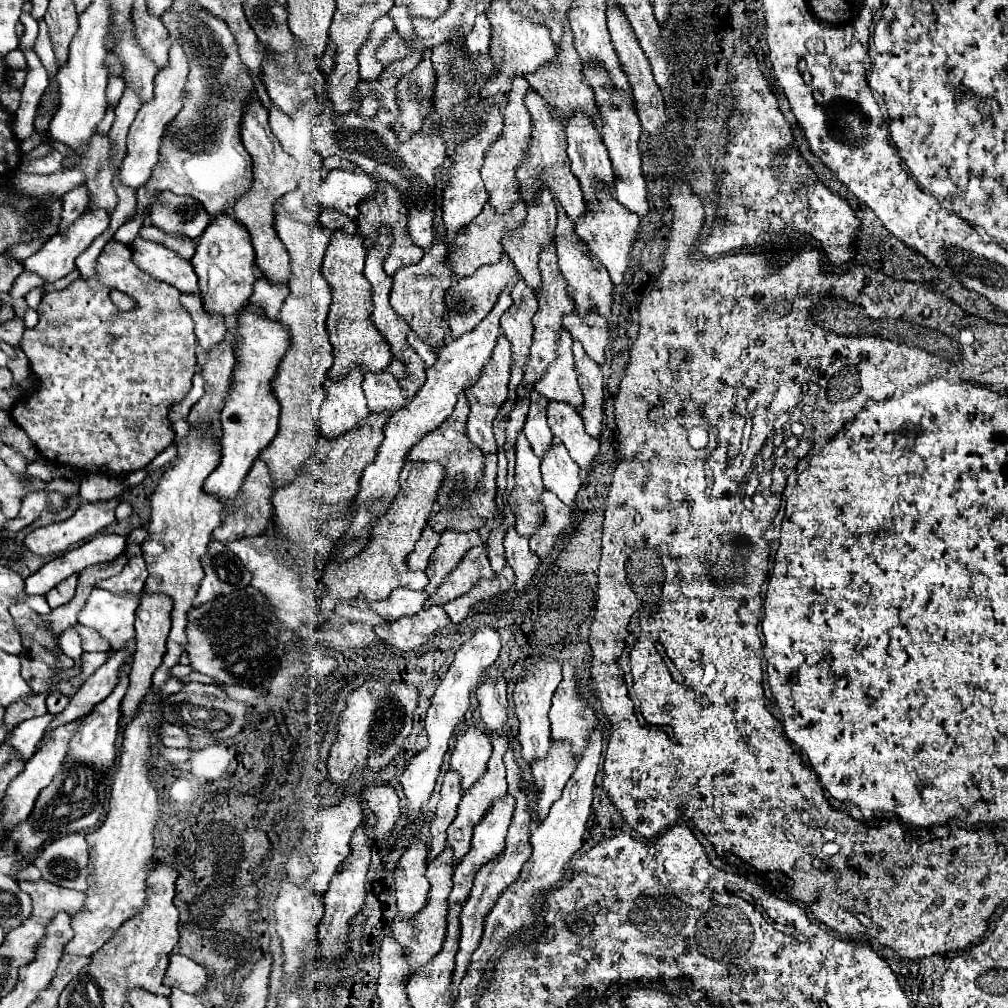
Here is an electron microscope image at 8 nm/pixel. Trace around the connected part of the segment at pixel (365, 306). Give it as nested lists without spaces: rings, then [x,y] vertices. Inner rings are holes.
[[[332,232],[322,264],[322,274],[332,288],[332,304],[326,320],[326,330],[334,348],[334,364],[328,372],[332,380],[344,378],[354,368],[358,368],[362,374],[382,372],[392,362],[386,340],[378,334],[378,330],[374,330],[374,326],[370,326],[370,282],[366,282],[362,274],[364,258],[366,250],[358,234]]]

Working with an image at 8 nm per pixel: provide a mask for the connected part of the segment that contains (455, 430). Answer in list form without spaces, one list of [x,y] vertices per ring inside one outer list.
[[[462,394],[462,398],[458,398],[458,404],[462,404],[462,424],[458,420],[444,422],[438,430],[434,430],[434,434],[430,434],[422,442],[418,442],[418,446],[414,446],[414,450],[410,450],[410,458],[408,458],[408,460],[438,462],[446,468],[446,486],[440,486],[438,496],[436,496],[436,502],[440,504],[442,510],[456,510],[464,502],[468,502],[478,492],[476,488],[480,488],[480,482],[484,476],[484,454],[466,436],[466,420],[468,420],[470,408],[468,408],[468,400],[464,394]]]

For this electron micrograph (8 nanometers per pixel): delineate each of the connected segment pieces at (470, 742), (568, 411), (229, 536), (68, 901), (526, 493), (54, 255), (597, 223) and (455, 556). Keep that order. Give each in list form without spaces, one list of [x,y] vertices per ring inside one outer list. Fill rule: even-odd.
[[[466,728],[456,738],[456,748],[452,752],[450,768],[460,776],[462,792],[470,790],[482,774],[486,774],[486,764],[492,752],[490,736],[480,728]]]
[[[550,402],[548,404],[548,426],[554,438],[566,446],[572,460],[582,470],[592,468],[592,460],[600,452],[600,442],[586,434],[584,422],[572,406],[566,406],[564,402]]]
[[[258,458],[246,476],[246,482],[242,484],[242,494],[238,494],[238,506],[236,506],[234,514],[230,514],[230,518],[222,518],[222,524],[218,526],[218,530],[214,530],[214,540],[232,542],[242,536],[260,536],[262,532],[266,532],[270,528],[270,514],[272,514],[270,498],[272,498],[274,490],[276,488],[274,488],[274,480],[270,476],[270,468],[264,460]]]
[[[46,880],[40,882],[18,882],[20,890],[24,890],[32,900],[32,916],[42,918],[46,922],[54,920],[58,912],[66,912],[70,916],[76,916],[84,908],[84,892],[68,890],[62,886],[54,886]]]
[[[520,432],[516,440],[516,488],[510,494],[510,506],[516,514],[516,532],[530,538],[544,524],[540,496],[544,492],[540,476],[540,460],[530,450],[526,436]]]
[[[82,214],[78,218],[78,222],[74,222],[74,226],[70,226],[70,230],[66,230],[66,234],[54,234],[34,256],[26,258],[22,262],[24,272],[38,274],[48,284],[64,278],[66,274],[70,274],[76,268],[74,260],[94,242],[94,238],[98,238],[108,228],[108,222],[110,222],[108,214]]]
[[[602,198],[602,206],[598,206],[598,210],[588,210],[586,218],[576,226],[576,234],[588,246],[588,252],[608,270],[614,286],[620,286],[624,282],[624,274],[630,270],[630,252],[638,240],[638,226],[638,216],[624,210],[624,206],[614,198]]]
[[[444,532],[440,536],[440,544],[436,546],[430,564],[428,564],[428,586],[424,588],[428,594],[434,594],[440,584],[446,580],[446,576],[458,566],[462,556],[476,544],[480,544],[480,534],[478,532]]]

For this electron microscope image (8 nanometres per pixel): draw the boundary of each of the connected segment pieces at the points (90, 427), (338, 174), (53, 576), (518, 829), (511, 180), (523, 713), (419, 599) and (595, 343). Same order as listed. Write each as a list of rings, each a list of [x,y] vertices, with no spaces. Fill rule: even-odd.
[[[108,242],[98,256],[98,276],[90,282],[76,280],[66,290],[46,294],[38,306],[38,316],[38,326],[26,330],[22,338],[22,352],[28,356],[38,386],[16,400],[12,408],[14,422],[28,434],[44,460],[70,464],[76,471],[85,471],[79,473],[82,476],[94,472],[122,476],[144,468],[172,444],[174,432],[166,416],[168,406],[190,390],[196,372],[194,322],[180,304],[178,290],[142,272],[132,262],[130,248]],[[110,288],[130,296],[136,306],[128,312],[120,310],[110,300]]]
[[[332,170],[328,178],[318,186],[314,194],[306,198],[306,206],[310,210],[334,208],[348,218],[358,218],[358,206],[362,200],[376,194],[376,182],[364,170]]]
[[[98,534],[92,540],[86,540],[78,548],[72,548],[54,560],[50,560],[46,566],[42,566],[38,572],[28,576],[26,594],[40,594],[44,596],[52,588],[56,588],[62,580],[66,580],[72,574],[80,574],[86,566],[112,562],[126,544],[126,536],[118,534]]]
[[[508,750],[504,754],[504,764],[506,764],[506,772],[508,772],[508,792],[516,798],[516,812],[508,830],[508,838],[506,838],[506,850],[494,858],[494,862],[488,862],[486,866],[482,866],[482,870],[478,870],[476,878],[474,878],[474,890],[470,892],[468,902],[462,908],[460,914],[460,926],[462,926],[462,934],[460,934],[460,950],[456,954],[456,968],[454,968],[454,976],[452,976],[452,990],[450,990],[450,998],[452,1002],[458,998],[458,986],[462,982],[462,978],[466,976],[470,958],[474,954],[474,950],[478,948],[480,940],[482,940],[482,932],[484,932],[484,920],[486,916],[492,912],[492,908],[496,906],[498,898],[502,896],[502,892],[506,888],[510,888],[516,880],[518,874],[526,862],[526,858],[530,858],[530,810],[528,810],[528,798],[526,794],[520,792],[520,768],[514,760],[514,752]]]
[[[526,78],[514,80],[514,86],[508,94],[508,104],[504,108],[504,126],[506,128],[502,130],[502,138],[498,138],[498,142],[488,150],[484,166],[482,166],[482,180],[484,180],[486,190],[490,194],[490,204],[494,208],[498,208],[500,212],[506,212],[508,206],[512,206],[520,200],[516,170],[524,162],[526,150],[528,150],[530,138],[532,138],[532,118],[530,118],[530,112],[524,106],[524,98],[526,98],[528,88],[530,88],[530,84],[526,82]]]
[[[542,658],[526,674],[526,678],[522,678],[514,686],[512,700],[516,704],[516,716],[520,720],[520,732],[518,732],[518,740],[520,740],[520,746],[522,746],[520,754],[522,754],[522,760],[526,764],[534,764],[536,760],[544,760],[548,756],[548,750],[550,750],[548,710],[550,710],[550,698],[552,698],[556,686],[560,684],[560,680],[562,680],[560,670],[562,670],[562,662],[558,662],[556,658]]]
[[[393,590],[386,602],[376,602],[370,606],[374,612],[378,612],[382,618],[398,620],[400,616],[412,616],[418,614],[428,600],[426,592],[412,592],[412,590]]]
[[[568,314],[564,318],[564,328],[584,346],[586,354],[596,364],[604,364],[606,346],[610,344],[610,326],[602,316],[590,314],[590,318],[580,318],[578,314]]]

